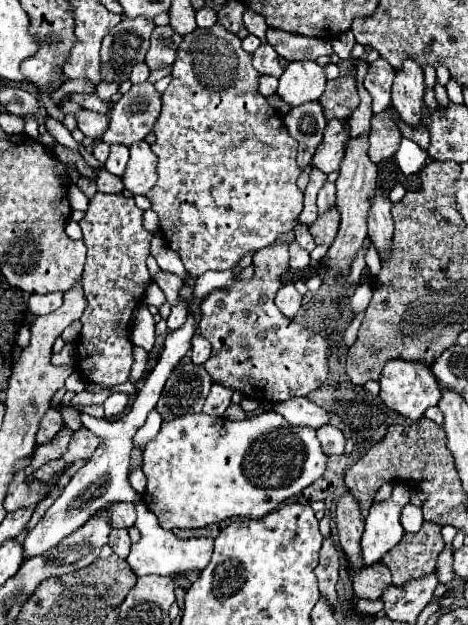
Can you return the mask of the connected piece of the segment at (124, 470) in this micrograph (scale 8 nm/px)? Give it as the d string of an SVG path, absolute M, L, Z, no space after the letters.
M190 312L186 322L182 324L182 328L178 330L172 330L168 336L166 336L166 342L164 342L164 348L162 348L162 354L160 354L160 360L158 364L154 366L154 370L144 378L144 384L142 388L138 390L132 406L128 408L128 412L124 412L122 418L116 418L116 420L104 420L104 418L94 418L90 414L84 414L82 412L82 424L92 432L96 434L98 438L102 438L100 446L96 448L96 452L92 454L90 462L80 468L72 480L68 482L68 486L62 490L60 498L46 510L46 514L42 516L42 520L30 530L30 534L26 536L24 540L24 556L30 558L30 556L36 556L36 554L46 554L50 548L54 548L62 538L66 538L68 534L72 534L76 528L80 528L90 516L94 516L96 510L104 508L106 504L110 502L116 502L116 500L124 500L124 502L132 502L135 504L138 502L139 497L132 488L130 480L128 480L128 470L130 470L130 452L132 452L132 436L136 434L136 430L146 422L148 414L156 408L156 402L160 398L160 392L164 388L164 382L166 378L172 374L172 370L178 366L178 362L186 356L186 352L190 350L190 340L194 336L194 330L196 330L196 320L194 320L194 314Z

